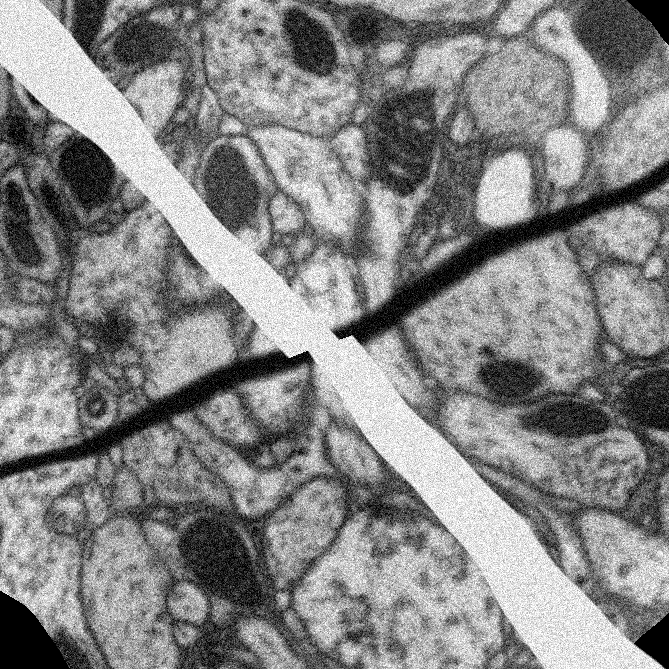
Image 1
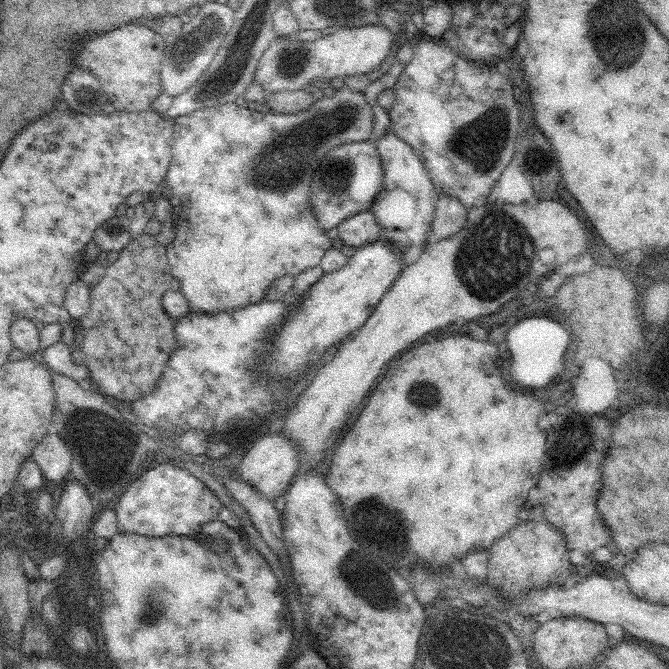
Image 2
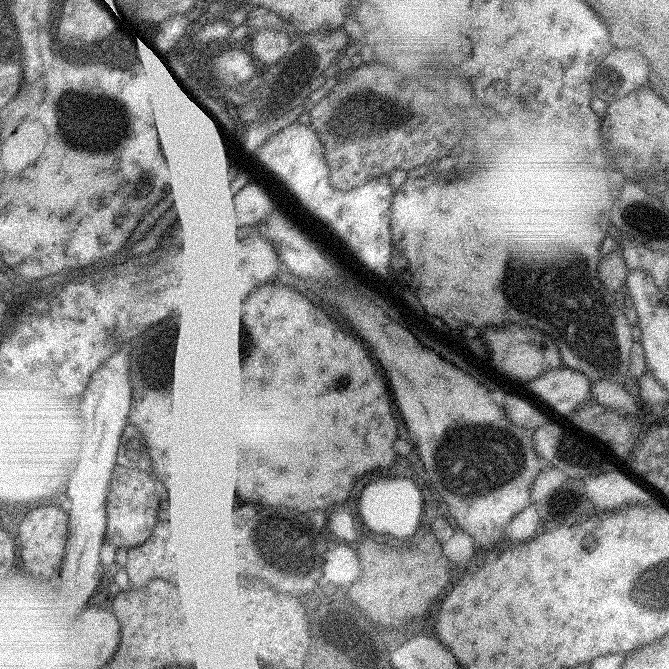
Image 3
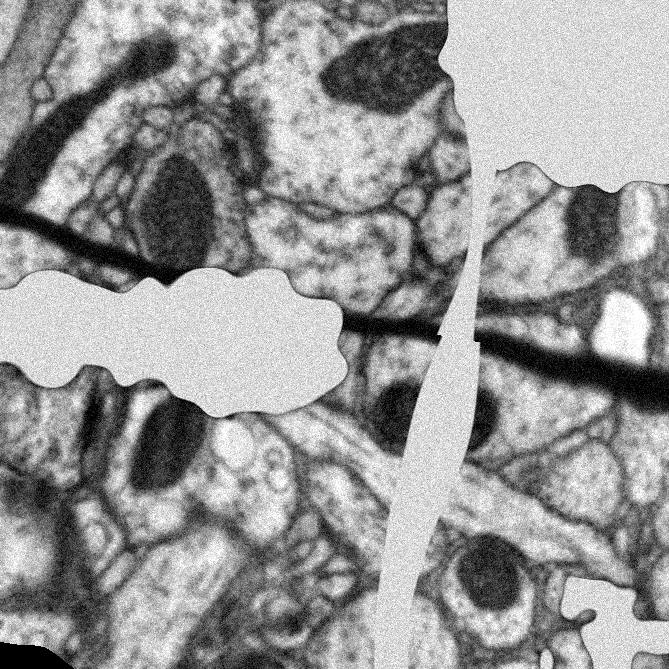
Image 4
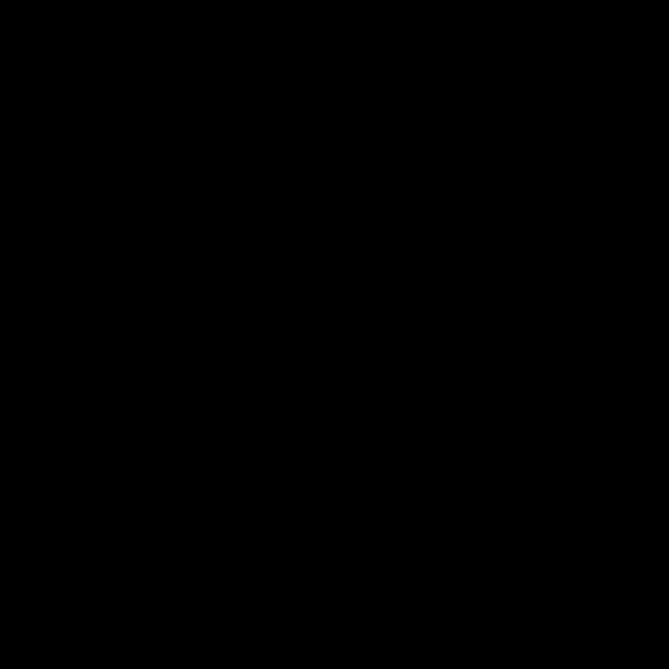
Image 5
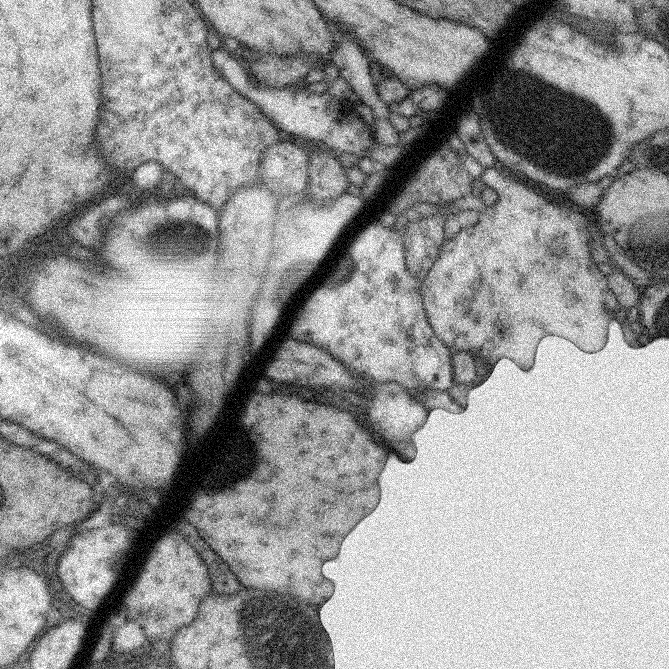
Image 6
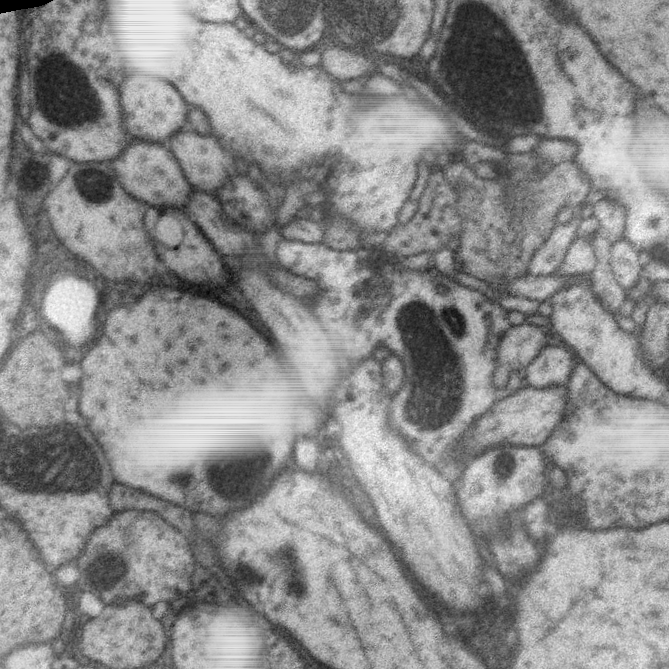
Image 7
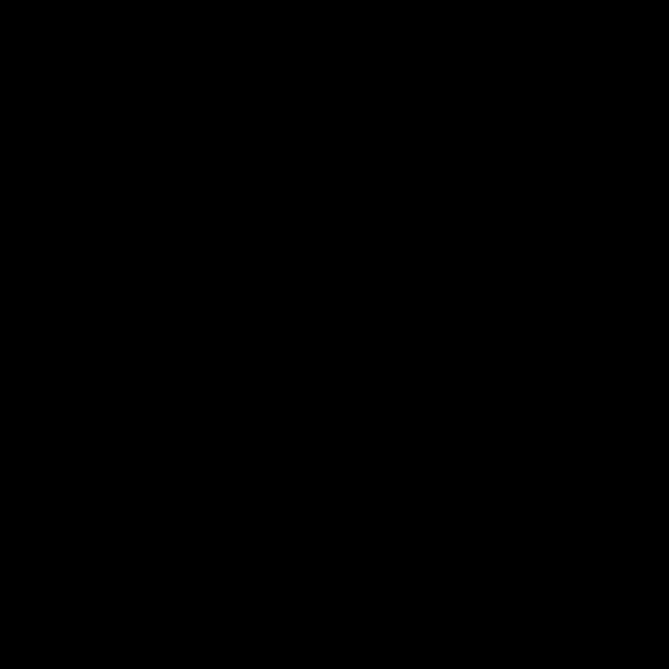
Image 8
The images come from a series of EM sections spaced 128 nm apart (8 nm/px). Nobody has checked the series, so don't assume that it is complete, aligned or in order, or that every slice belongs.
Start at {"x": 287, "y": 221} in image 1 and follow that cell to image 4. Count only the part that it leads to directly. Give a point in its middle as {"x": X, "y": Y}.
{"x": 453, "y": 155}

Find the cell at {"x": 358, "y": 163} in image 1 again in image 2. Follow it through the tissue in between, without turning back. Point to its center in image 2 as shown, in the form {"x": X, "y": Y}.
{"x": 450, "y": 217}

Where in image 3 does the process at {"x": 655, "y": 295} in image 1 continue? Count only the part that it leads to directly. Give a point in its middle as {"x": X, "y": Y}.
{"x": 133, "y": 506}

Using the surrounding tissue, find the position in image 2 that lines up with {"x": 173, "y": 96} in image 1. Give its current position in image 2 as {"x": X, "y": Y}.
{"x": 353, "y": 74}

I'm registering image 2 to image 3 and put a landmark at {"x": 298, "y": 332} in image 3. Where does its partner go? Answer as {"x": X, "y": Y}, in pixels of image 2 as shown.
{"x": 373, "y": 434}

